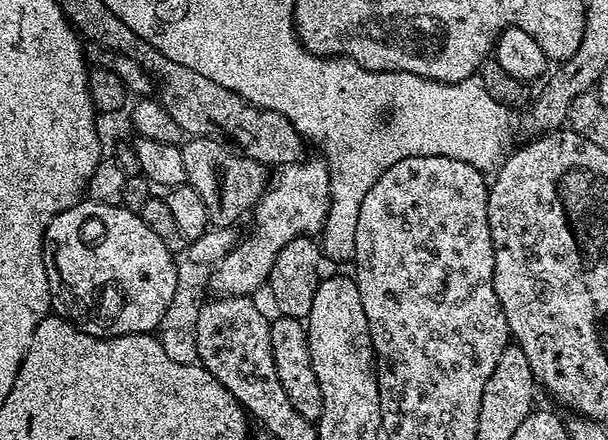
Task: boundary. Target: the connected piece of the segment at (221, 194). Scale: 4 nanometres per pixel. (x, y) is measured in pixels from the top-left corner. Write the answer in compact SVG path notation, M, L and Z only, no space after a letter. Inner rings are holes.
M192 137L187 142L180 147L182 165L186 165L186 183L202 197L209 224L228 227L238 222L240 215L247 211L249 214L270 186L269 168L247 159L239 150L216 137Z

